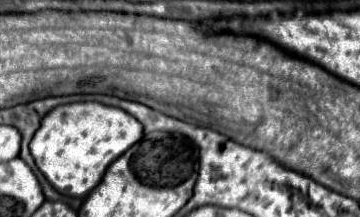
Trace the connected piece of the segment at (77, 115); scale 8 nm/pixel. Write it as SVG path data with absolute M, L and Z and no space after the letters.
M79 101L59 105L45 115L31 141L31 153L39 171L59 193L85 197L99 185L105 169L143 135L143 125L127 111L97 101Z

